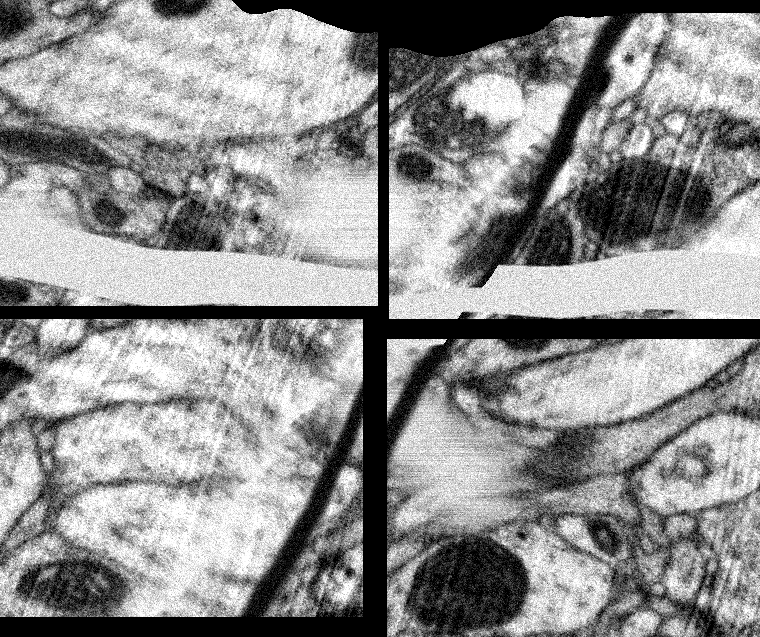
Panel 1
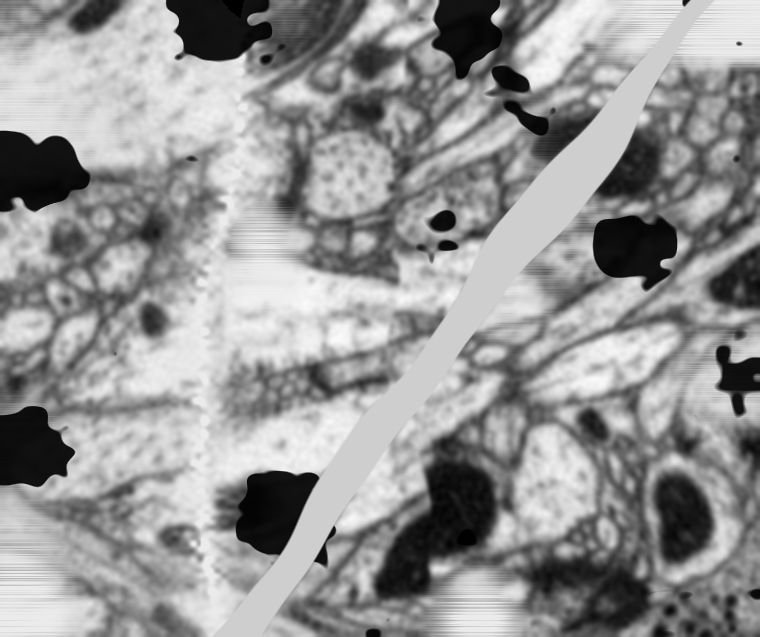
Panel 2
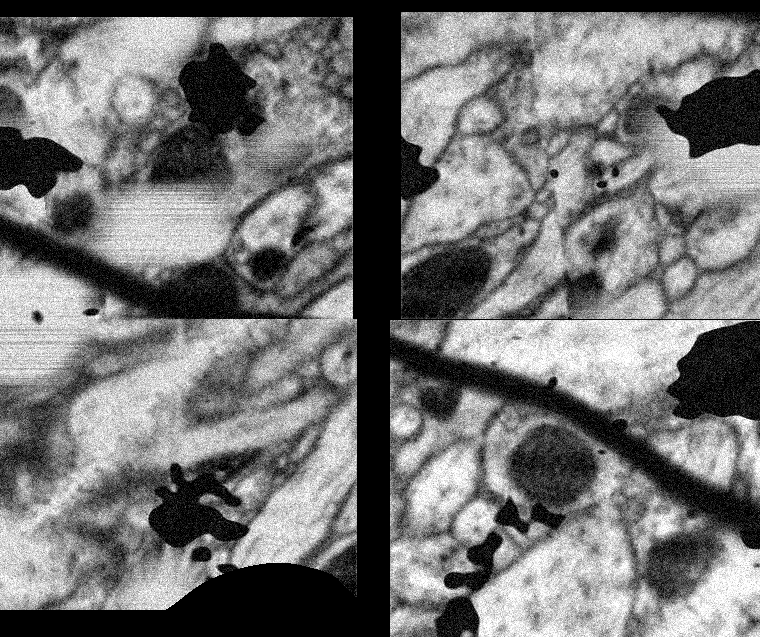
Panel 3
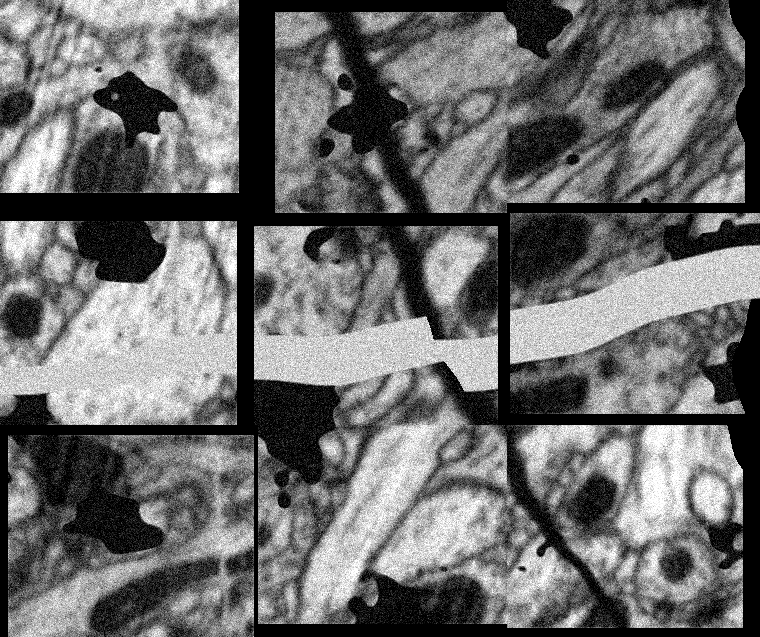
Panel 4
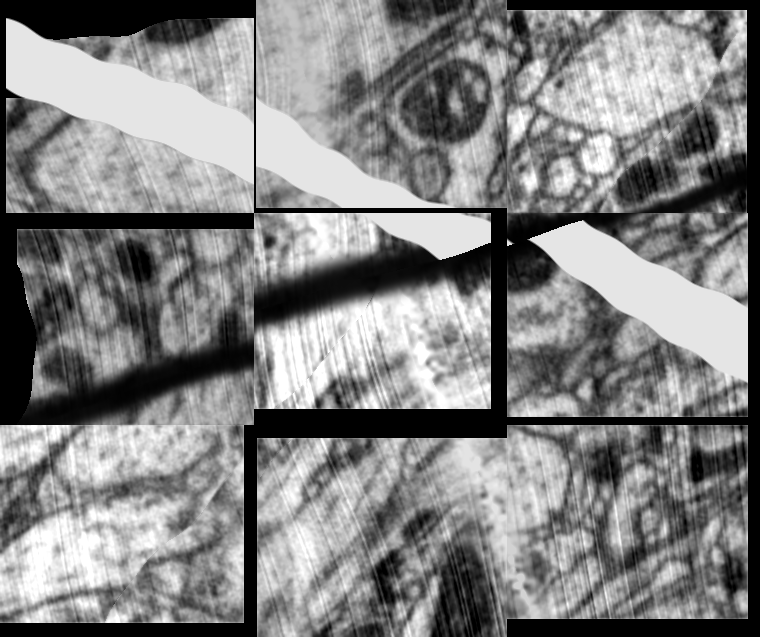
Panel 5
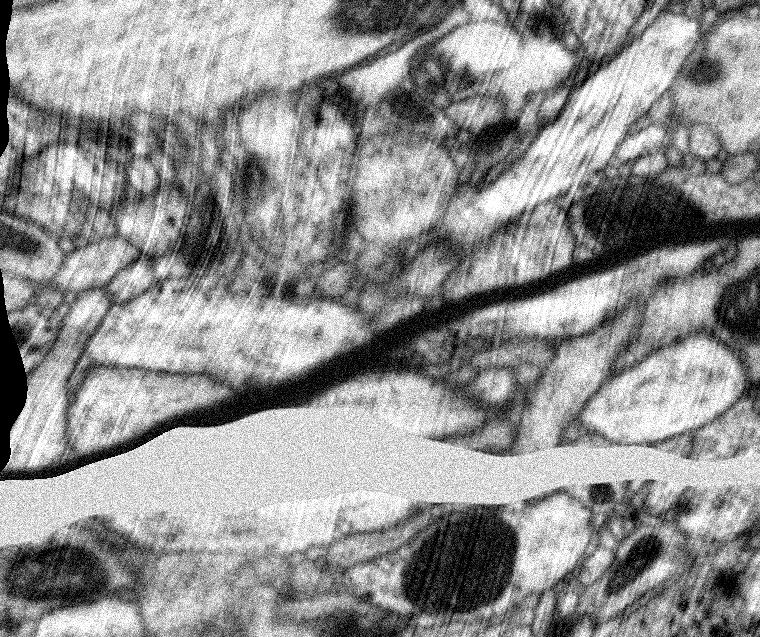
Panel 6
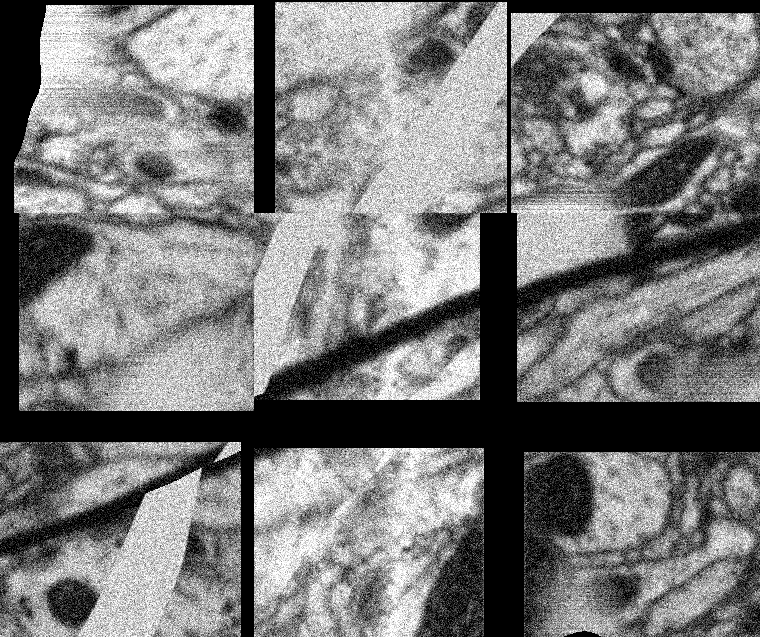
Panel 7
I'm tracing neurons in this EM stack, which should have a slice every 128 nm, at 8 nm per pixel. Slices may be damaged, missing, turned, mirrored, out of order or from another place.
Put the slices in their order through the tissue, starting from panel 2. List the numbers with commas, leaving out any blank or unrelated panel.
2, 6, 1, 7, 5, 3, 4

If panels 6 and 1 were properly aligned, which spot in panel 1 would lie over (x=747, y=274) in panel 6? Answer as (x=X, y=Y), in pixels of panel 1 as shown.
(x=759, y=377)

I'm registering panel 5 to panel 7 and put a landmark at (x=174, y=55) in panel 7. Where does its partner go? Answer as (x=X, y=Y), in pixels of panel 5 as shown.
(x=49, y=182)

